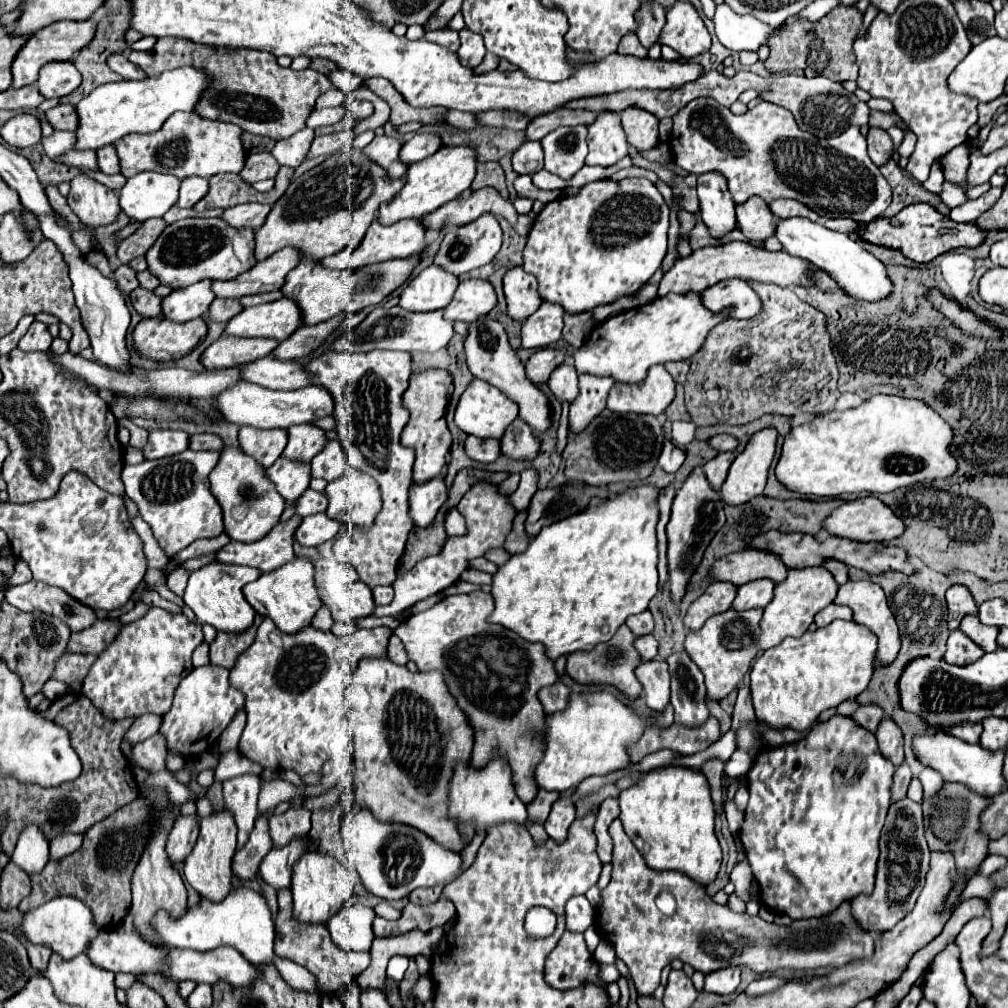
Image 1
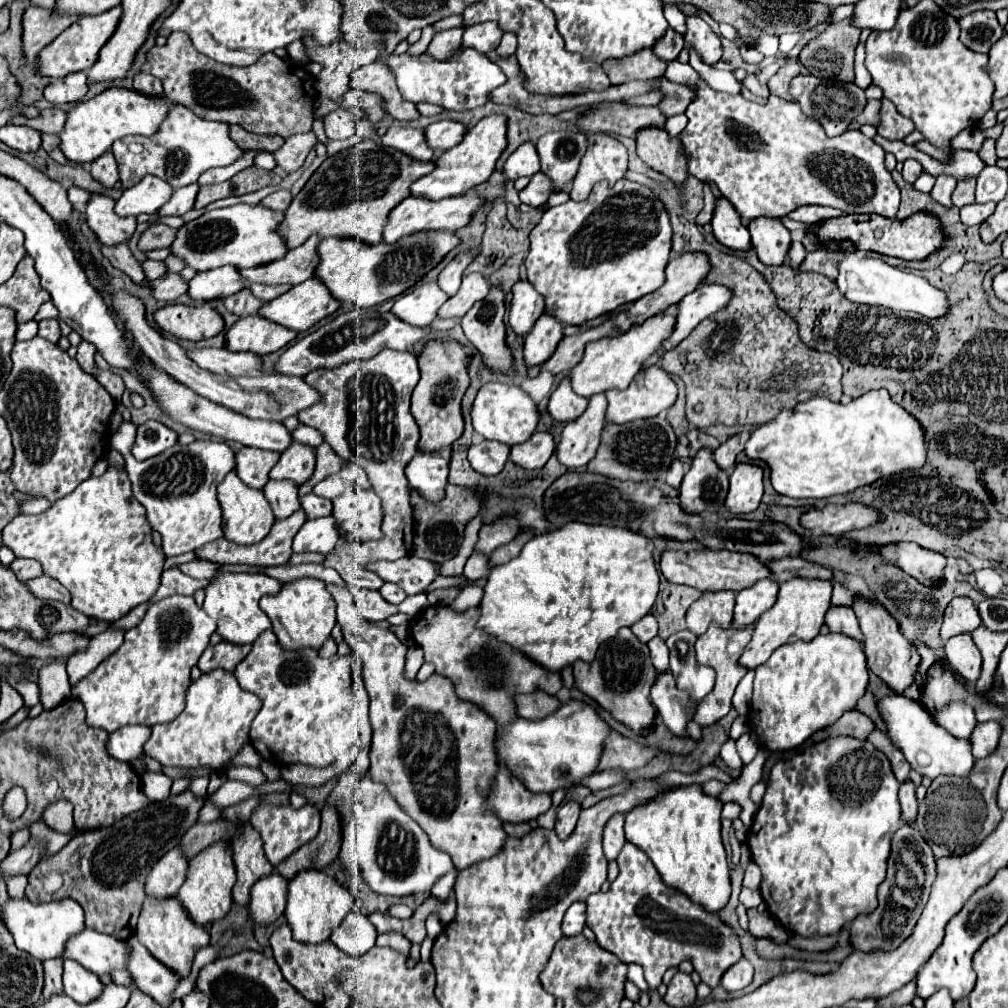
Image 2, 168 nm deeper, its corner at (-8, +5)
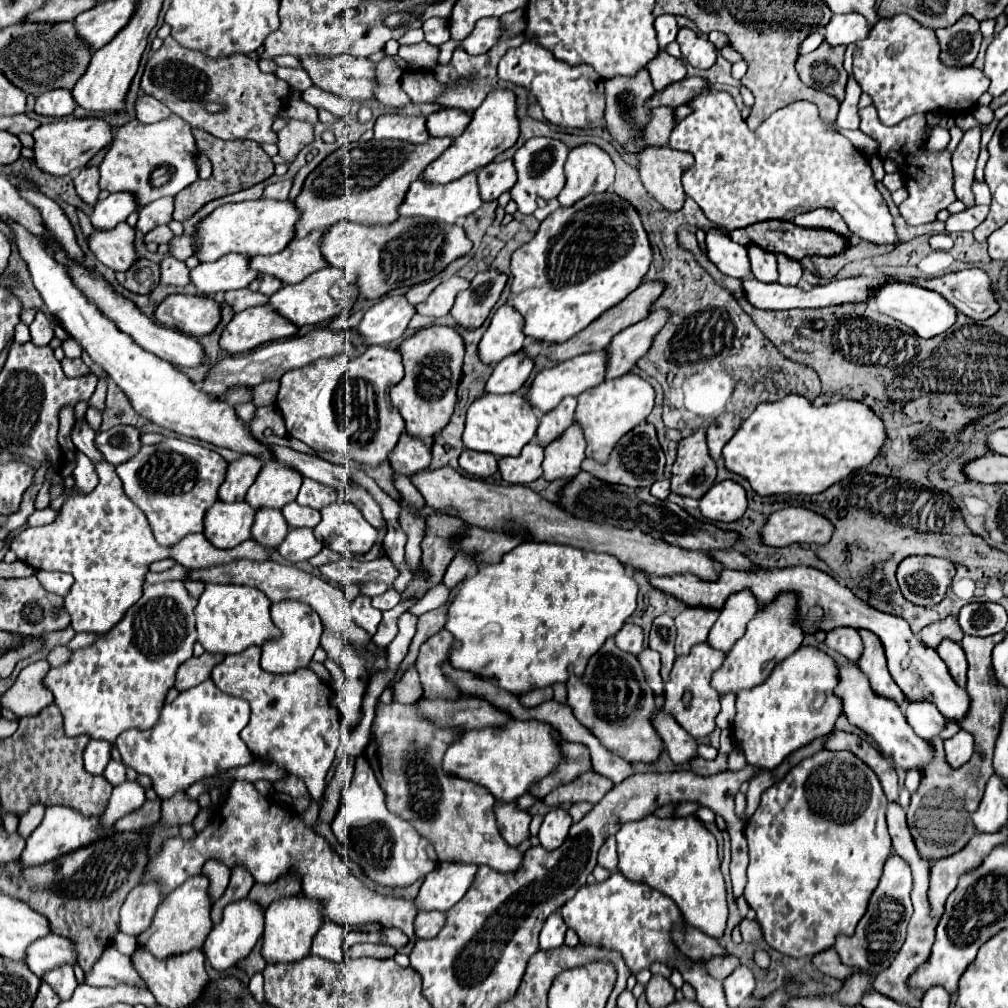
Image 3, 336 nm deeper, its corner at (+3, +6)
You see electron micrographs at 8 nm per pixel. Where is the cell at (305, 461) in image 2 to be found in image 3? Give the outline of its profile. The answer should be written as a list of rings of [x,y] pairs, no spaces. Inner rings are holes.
[[[268,462],[268,466],[260,470],[244,500],[254,512],[262,508],[282,508],[284,504],[296,500],[300,486],[302,476],[296,470],[290,470],[280,462]]]

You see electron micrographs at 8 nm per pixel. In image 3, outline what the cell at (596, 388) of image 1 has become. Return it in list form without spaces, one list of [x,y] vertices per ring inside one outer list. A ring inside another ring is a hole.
[[[572,424],[556,442],[546,446],[544,450],[544,478],[548,482],[560,478],[574,478],[580,472],[580,464],[584,456],[586,440],[578,424]]]

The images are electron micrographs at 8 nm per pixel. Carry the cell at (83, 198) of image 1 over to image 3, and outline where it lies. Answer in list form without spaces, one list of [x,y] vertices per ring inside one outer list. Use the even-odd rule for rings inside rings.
[[[120,222],[114,230],[108,232],[94,230],[90,238],[90,250],[104,266],[116,272],[124,272],[140,258],[134,248],[134,236],[134,228],[130,228],[126,222]]]

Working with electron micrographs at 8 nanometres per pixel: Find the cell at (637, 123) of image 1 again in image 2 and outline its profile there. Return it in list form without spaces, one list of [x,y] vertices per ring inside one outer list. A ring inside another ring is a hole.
[[[643,127],[643,131],[639,131],[635,141],[637,141],[637,155],[647,165],[665,173],[677,185],[683,183],[683,179],[687,177],[687,167],[685,167],[685,155],[681,155],[683,151],[681,141],[669,137],[669,133],[661,127]]]

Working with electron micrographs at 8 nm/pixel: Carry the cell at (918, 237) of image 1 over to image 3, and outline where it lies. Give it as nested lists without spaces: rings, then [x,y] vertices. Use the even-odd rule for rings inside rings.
[[[768,220],[768,222],[758,222],[752,226],[740,228],[740,230],[730,230],[728,236],[742,246],[756,244],[764,250],[770,250],[772,254],[784,254],[792,260],[802,260],[804,256],[814,256],[814,254],[832,256],[832,254],[838,254],[846,248],[846,238],[832,234],[830,230],[806,230],[806,228],[800,228],[792,222],[780,222],[780,220]]]

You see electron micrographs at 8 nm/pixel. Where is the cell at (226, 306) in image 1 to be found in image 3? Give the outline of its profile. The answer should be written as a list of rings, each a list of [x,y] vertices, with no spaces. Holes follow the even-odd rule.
[[[240,288],[240,290],[226,292],[226,302],[234,308],[234,312],[242,312],[242,310],[246,310],[246,308],[266,304],[266,302],[268,302],[268,296],[256,294],[256,292],[252,292],[252,290],[248,290],[248,288]]]

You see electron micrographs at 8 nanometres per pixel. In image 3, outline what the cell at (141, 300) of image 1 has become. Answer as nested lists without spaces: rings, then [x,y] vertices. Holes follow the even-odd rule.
[[[170,256],[170,258],[162,260],[160,268],[162,268],[162,278],[160,278],[162,284],[172,284],[172,286],[190,284],[190,270],[186,268],[184,262]]]

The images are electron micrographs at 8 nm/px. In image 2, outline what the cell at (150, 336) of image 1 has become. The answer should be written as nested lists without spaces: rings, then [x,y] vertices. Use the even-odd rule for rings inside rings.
[[[165,305],[153,317],[163,333],[179,341],[201,341],[223,331],[223,317],[207,305]]]

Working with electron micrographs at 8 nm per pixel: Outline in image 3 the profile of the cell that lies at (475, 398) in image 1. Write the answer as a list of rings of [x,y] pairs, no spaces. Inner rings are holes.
[[[484,394],[468,408],[462,442],[464,448],[468,450],[490,452],[496,458],[518,456],[522,448],[534,438],[536,428],[538,428],[538,418],[520,394]]]

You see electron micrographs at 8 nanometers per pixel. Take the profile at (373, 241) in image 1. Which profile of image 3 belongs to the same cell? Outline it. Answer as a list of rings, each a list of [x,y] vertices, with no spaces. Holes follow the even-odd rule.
[[[468,172],[464,178],[458,178],[456,182],[448,182],[444,186],[432,186],[420,178],[412,182],[406,194],[406,200],[400,206],[400,216],[424,216],[424,218],[436,218],[436,220],[454,224],[466,218],[468,214],[472,214],[474,210],[478,210],[480,206],[482,206],[482,200],[478,194],[478,174],[476,172]]]

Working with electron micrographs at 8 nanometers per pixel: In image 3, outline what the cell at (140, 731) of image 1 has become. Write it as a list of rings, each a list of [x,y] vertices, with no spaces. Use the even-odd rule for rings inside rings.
[[[90,740],[84,750],[84,770],[88,774],[102,774],[110,762],[110,744],[104,740]]]

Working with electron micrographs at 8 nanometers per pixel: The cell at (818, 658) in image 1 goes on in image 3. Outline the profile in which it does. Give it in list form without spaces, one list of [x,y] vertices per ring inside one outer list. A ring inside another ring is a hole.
[[[802,646],[780,662],[762,686],[738,692],[732,735],[746,758],[746,764],[762,770],[774,770],[788,754],[830,734],[836,718],[842,714],[842,704],[832,694],[836,684],[838,670],[834,660],[816,648]],[[818,696],[824,696],[820,710]]]

